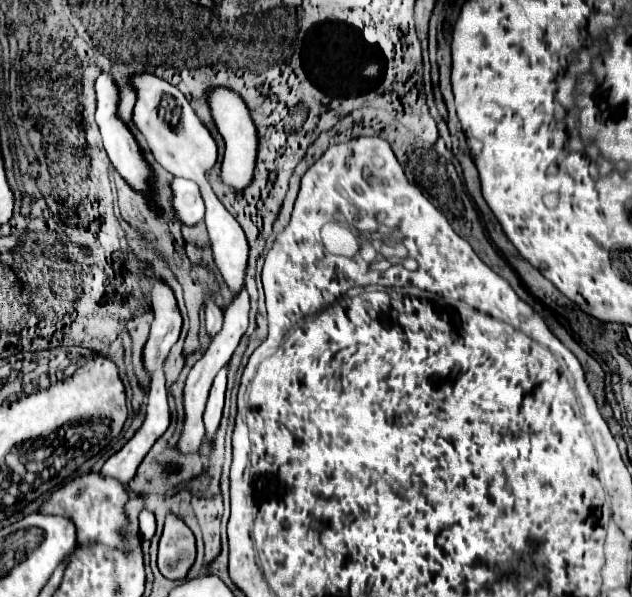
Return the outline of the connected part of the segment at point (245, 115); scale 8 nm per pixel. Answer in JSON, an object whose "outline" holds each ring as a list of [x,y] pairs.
{"outline":[[[209,87],[207,103],[209,103],[211,117],[215,121],[215,127],[225,141],[225,155],[223,155],[223,163],[221,163],[221,181],[227,187],[231,187],[235,193],[243,193],[253,181],[255,163],[257,163],[259,139],[257,139],[255,121],[249,113],[247,103],[243,101],[243,97],[229,87]]]}

